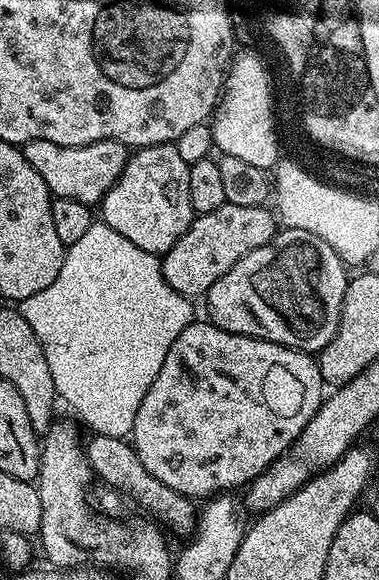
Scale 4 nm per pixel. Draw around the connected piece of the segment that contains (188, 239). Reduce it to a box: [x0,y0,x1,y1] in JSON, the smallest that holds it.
[160,203,278,298]

